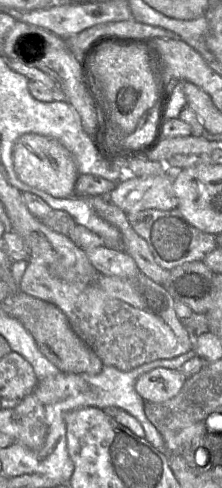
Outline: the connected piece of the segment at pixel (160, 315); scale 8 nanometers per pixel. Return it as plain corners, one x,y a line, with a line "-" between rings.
29,259
28,262
19,289
58,307
66,315
77,336
101,359
103,366
129,371
156,359
175,358
194,349
193,338
175,312
173,297
164,286
143,273
129,279
100,275
91,285
76,286
53,276
44,264
37,263
35,259

